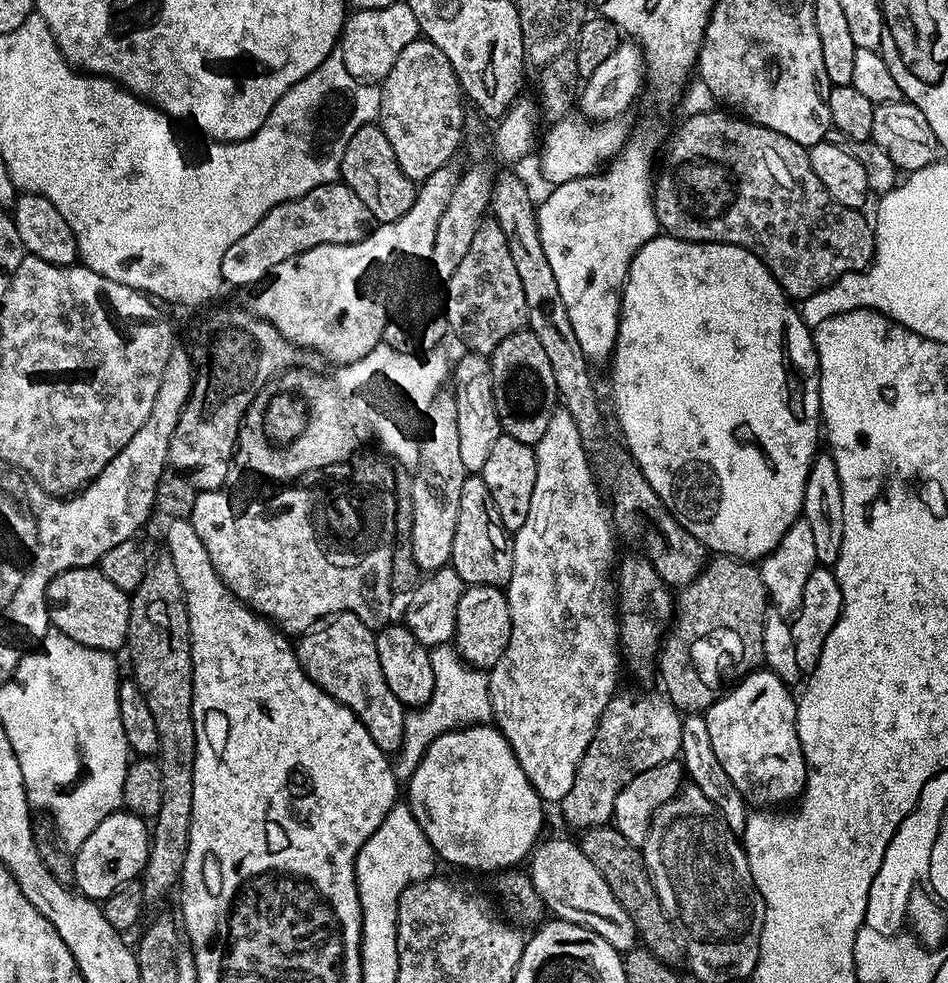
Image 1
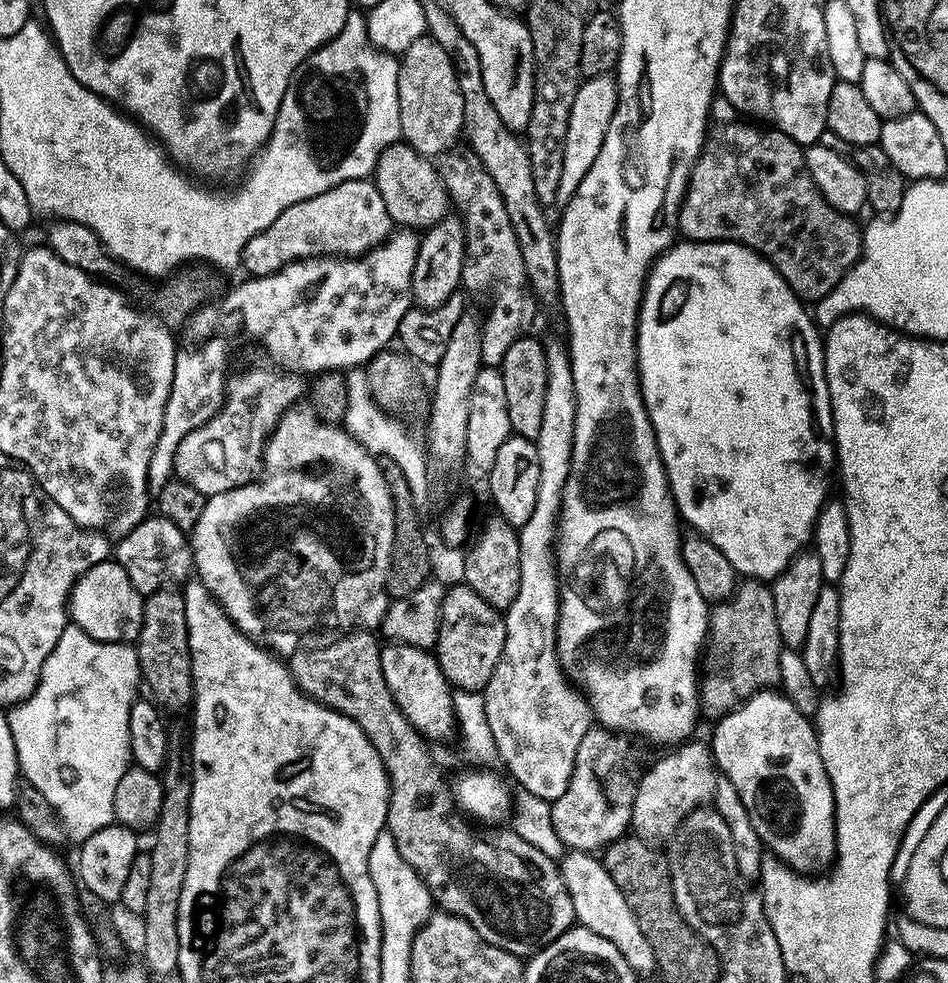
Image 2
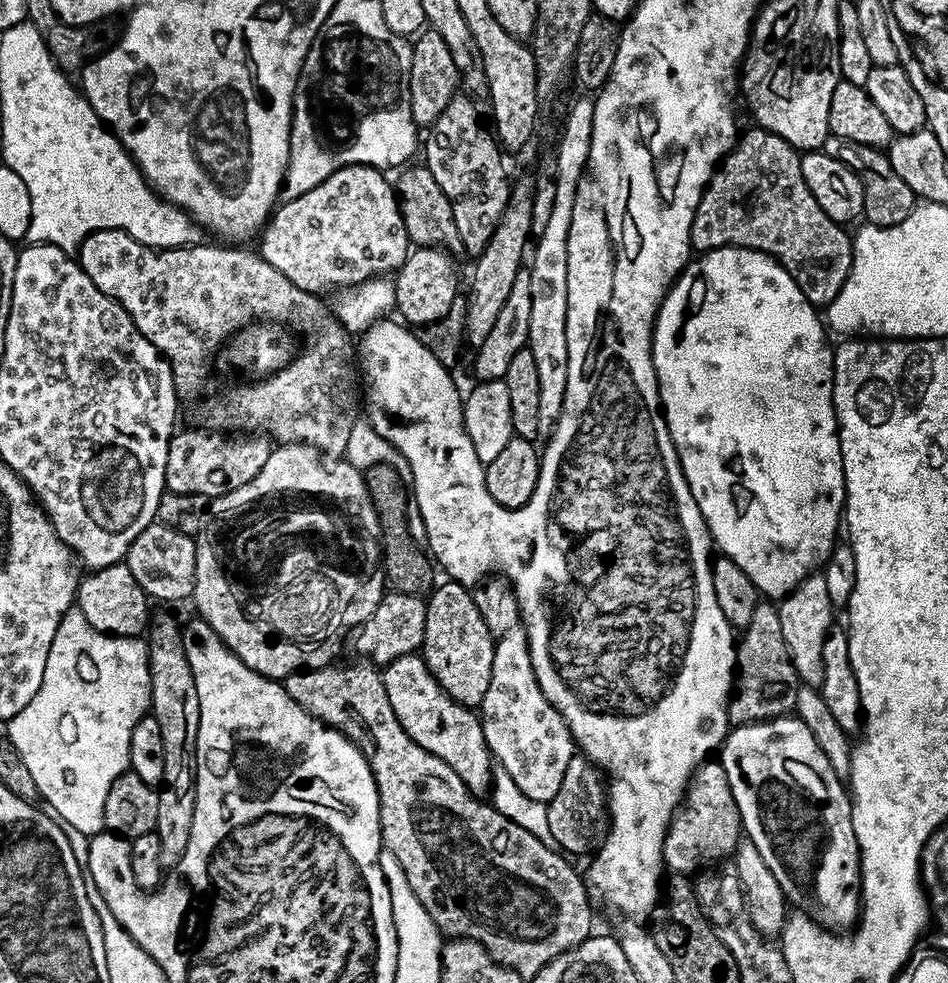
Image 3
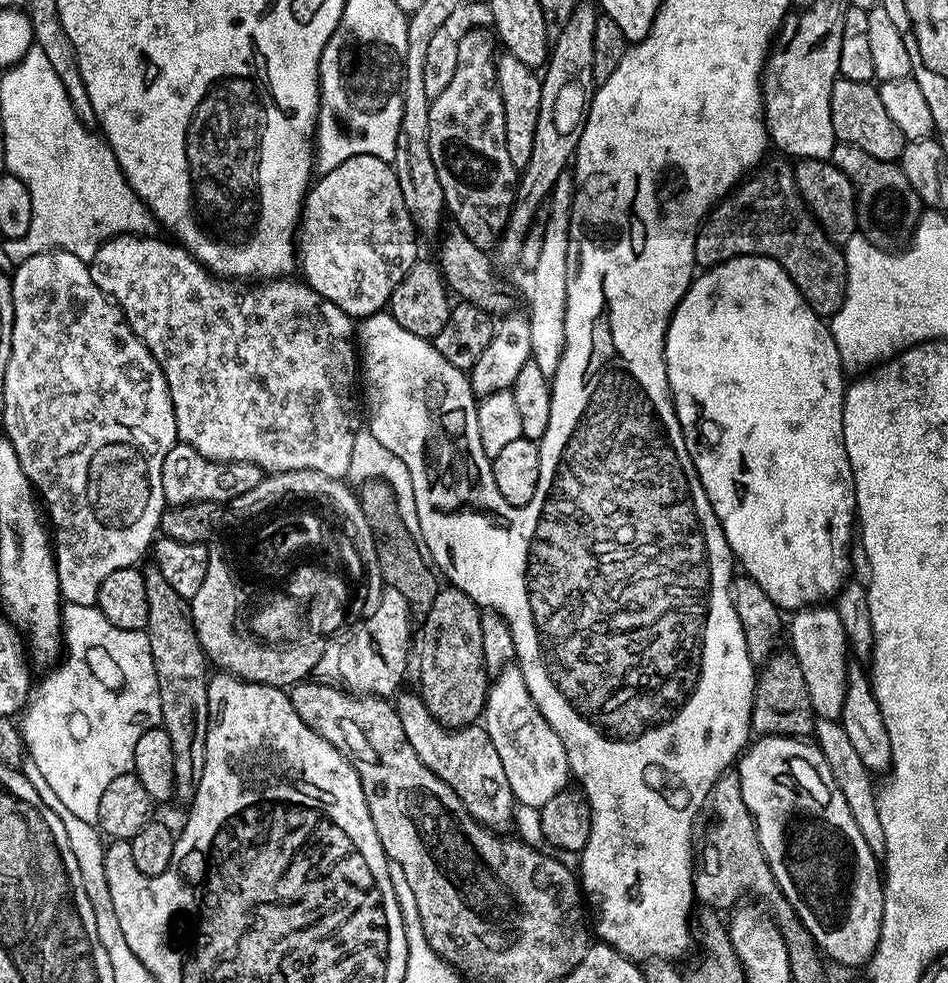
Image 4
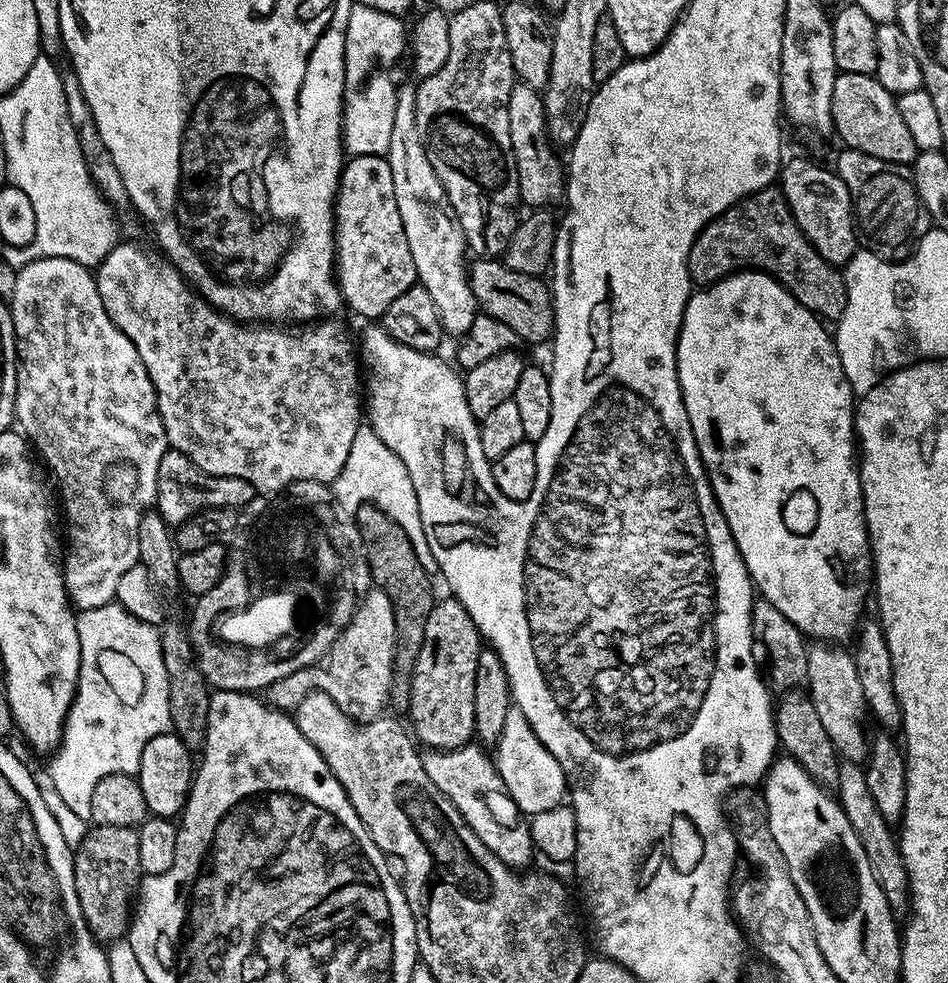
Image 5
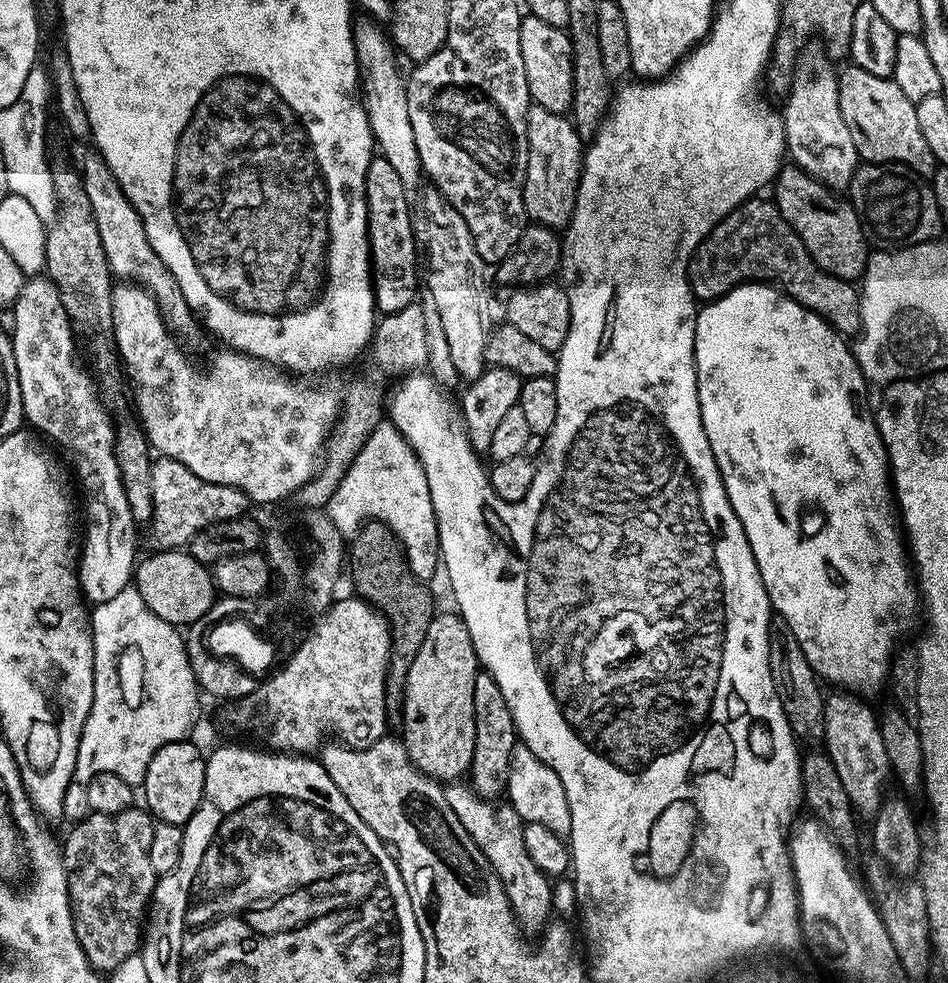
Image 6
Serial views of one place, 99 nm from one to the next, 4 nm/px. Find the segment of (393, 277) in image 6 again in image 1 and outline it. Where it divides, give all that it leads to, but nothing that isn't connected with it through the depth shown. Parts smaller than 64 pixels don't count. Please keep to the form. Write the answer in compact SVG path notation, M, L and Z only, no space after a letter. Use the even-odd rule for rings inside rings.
M343 182L318 186L301 200L276 203L249 232L244 232L242 238L230 246L230 250L226 250L226 254L222 254L224 284L255 286L274 266L278 266L278 262L286 262L286 258L294 258L294 254L323 244L352 244L364 239L372 223L366 202L362 202L362 198Z

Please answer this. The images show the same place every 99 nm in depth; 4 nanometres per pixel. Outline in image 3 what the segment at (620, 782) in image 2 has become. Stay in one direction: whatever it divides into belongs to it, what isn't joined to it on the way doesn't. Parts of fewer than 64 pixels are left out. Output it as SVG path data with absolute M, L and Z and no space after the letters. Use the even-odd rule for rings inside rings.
M583 754L572 755L566 774L562 774L562 786L558 786L558 794L547 801L547 806L550 834L554 834L554 842L558 842L561 853L572 858L587 857L603 844L610 819L606 807L606 780L600 769Z

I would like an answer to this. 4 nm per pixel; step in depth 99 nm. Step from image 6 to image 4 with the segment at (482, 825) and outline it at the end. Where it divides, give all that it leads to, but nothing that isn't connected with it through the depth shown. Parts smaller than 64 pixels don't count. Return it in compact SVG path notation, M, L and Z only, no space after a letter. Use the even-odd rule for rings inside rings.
M419 691L403 692L395 697L394 707L398 722L402 722L402 730L406 733L406 742L414 746L414 754L418 754L422 763L458 794L462 806L466 806L478 823L485 824L493 832L507 833L513 827L518 805L510 790L506 770L502 770L498 750L494 750L494 742L490 742L490 734L483 726L447 728L426 710L426 702Z

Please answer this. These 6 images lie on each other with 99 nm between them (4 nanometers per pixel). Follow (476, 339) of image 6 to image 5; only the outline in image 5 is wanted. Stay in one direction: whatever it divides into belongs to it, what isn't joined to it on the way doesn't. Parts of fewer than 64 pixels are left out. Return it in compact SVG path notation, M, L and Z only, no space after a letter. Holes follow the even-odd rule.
M415 83L399 85L386 159L390 174L394 174L394 198L398 201L398 214L402 214L406 242L410 242L410 258L414 258L418 283L434 298L441 329L453 338L462 337L478 315L474 290L470 290L468 281L470 249L454 206L424 148L416 113Z

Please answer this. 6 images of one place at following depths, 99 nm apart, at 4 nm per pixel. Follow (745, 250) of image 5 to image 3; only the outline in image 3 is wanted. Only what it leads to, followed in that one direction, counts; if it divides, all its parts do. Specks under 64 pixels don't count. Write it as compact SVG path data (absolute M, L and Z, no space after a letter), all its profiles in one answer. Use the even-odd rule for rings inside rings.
M752 126L748 133L737 139L731 152L724 157L722 166L710 178L704 187L702 198L698 202L698 210L694 214L694 222L690 230L690 242L697 253L709 252L715 248L749 248L765 252L773 256L798 282L798 290L806 294L809 302L817 306L826 306L838 298L842 286L852 269L853 237L843 224L834 222L822 206L818 206L818 198L810 194L810 186L806 186L806 178L802 178L801 153L786 138L778 138L770 130Z

